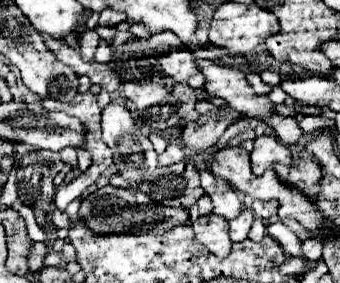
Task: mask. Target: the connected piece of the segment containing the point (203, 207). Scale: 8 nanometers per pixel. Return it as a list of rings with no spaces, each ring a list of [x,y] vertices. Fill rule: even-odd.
[[[208,195],[201,197],[200,201],[190,209],[190,213],[192,213],[192,219],[212,213],[212,201],[208,199]]]

